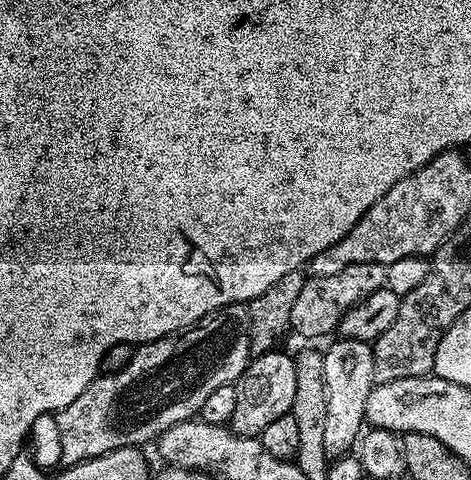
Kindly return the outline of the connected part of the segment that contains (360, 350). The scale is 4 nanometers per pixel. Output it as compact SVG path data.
M337 338L333 342L334 344L323 352L325 358L323 382L327 394L323 450L329 457L336 458L354 451L359 433L366 427L367 394L371 394L375 383L373 378L375 362L373 361L373 346L368 340Z

